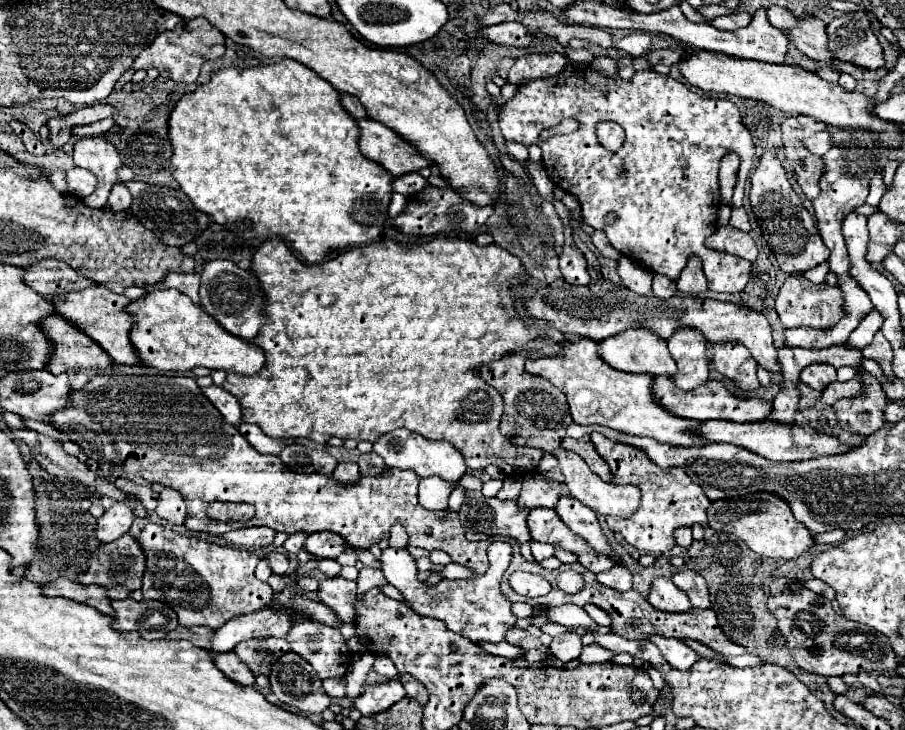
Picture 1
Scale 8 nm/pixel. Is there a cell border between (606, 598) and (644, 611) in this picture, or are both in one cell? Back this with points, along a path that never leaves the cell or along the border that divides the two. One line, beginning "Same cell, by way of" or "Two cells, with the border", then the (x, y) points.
Same cell, by way of (644, 607)

